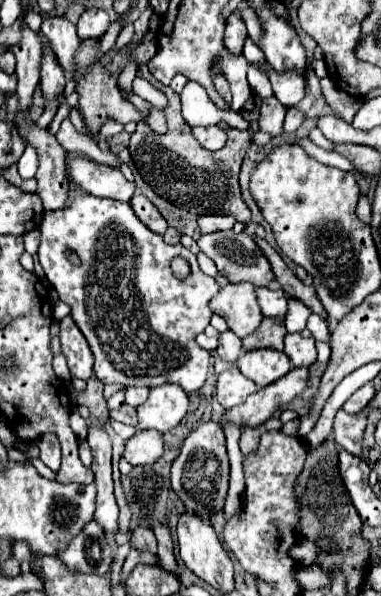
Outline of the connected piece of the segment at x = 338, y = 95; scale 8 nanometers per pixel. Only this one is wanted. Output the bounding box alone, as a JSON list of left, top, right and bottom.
[321,77,363,123]

